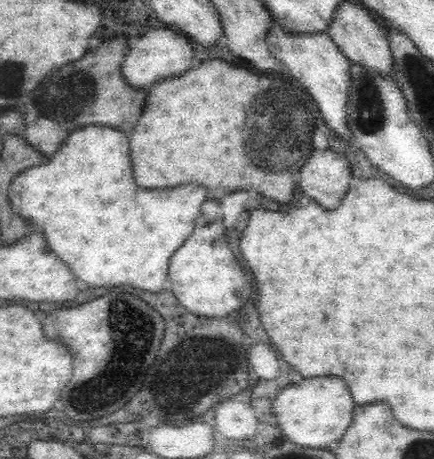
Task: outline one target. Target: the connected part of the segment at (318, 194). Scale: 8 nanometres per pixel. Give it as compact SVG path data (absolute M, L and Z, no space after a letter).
M332 149L312 151L295 175L295 184L300 186L305 200L332 210L338 206L344 192L350 187L349 162Z

